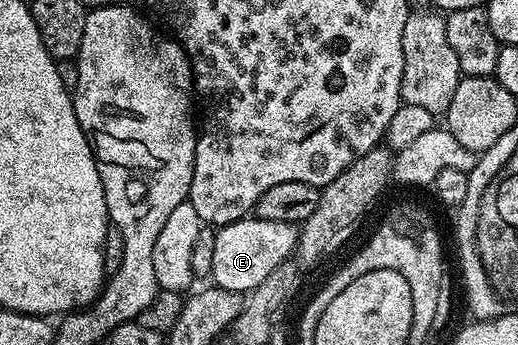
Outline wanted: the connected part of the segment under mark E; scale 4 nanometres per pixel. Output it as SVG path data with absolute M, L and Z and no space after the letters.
M244 218L224 224L215 232L213 270L214 287L230 292L251 293L277 267L292 259L299 243L299 228L294 224Z

